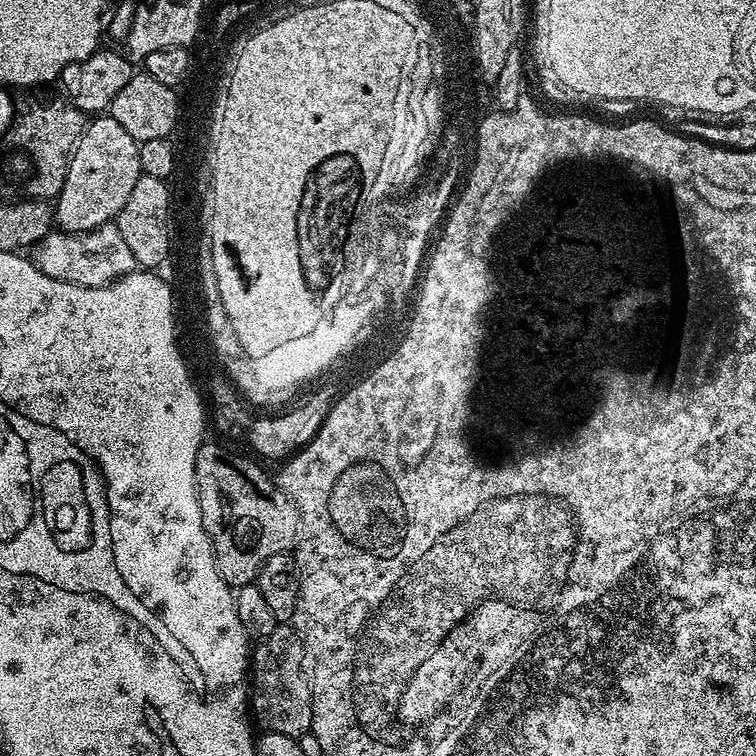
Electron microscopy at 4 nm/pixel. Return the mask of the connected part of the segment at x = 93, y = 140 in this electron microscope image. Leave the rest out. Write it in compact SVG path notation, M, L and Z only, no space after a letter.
M97 115L85 128L82 138L76 144L76 153L72 155L66 182L54 204L55 223L66 232L89 232L92 228L100 228L115 221L122 206L126 206L126 198L130 198L130 190L134 190L134 182L138 182L141 174L138 141L126 134L126 130L122 130L122 126L114 122L112 115Z

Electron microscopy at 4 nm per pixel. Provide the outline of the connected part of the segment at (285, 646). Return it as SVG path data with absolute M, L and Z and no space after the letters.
M278 626L274 634L255 645L250 656L250 684L250 712L263 731L297 738L311 733L312 685L306 682L304 643L295 628Z

